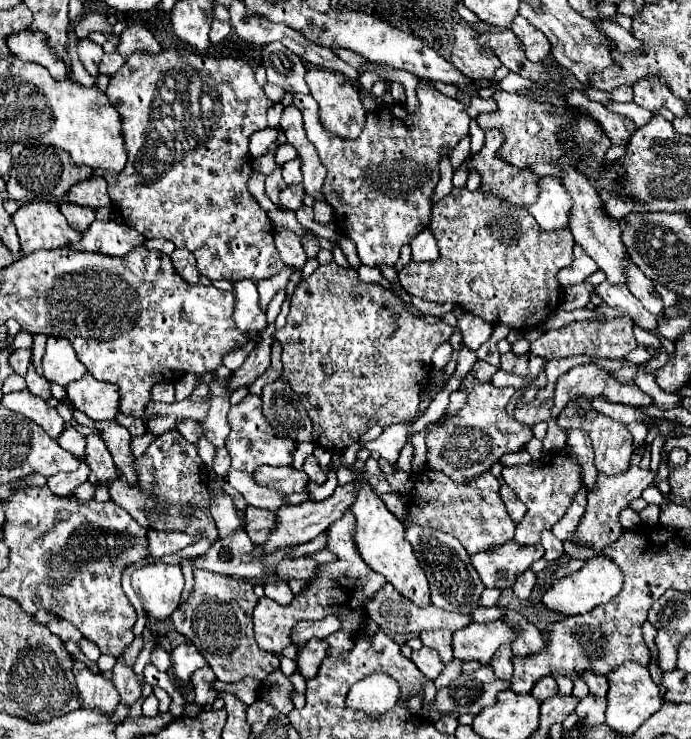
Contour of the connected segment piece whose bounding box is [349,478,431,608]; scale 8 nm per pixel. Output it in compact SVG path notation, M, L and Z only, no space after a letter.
M359 478L355 482L359 482L359 492L357 492L355 502L349 506L349 510L355 516L355 524L357 524L355 532L353 532L353 540L355 540L359 556L371 570L383 574L387 578L387 582L391 582L395 586L395 590L401 592L405 598L409 598L411 602L415 602L421 608L429 606L431 604L429 584L427 584L425 574L413 554L411 544L405 540L403 524L387 510L385 502L379 498L377 492L373 492Z

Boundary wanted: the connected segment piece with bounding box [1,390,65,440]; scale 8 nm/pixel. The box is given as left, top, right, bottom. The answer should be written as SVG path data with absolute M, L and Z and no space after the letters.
M29 390L5 394L1 404L17 414L27 416L35 424L39 424L53 440L57 440L61 436L61 432L65 430L65 420L59 416L59 412L55 408L51 408L43 398L31 394Z

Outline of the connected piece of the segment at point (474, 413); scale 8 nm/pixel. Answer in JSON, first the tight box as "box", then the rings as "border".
{"box":[425,372,533,480],"border":[[[469,372],[465,378],[461,378],[459,388],[467,392],[465,406],[443,424],[433,426],[425,438],[425,444],[433,470],[441,470],[453,480],[469,480],[489,472],[503,454],[523,450],[525,444],[533,438],[533,426],[521,424],[509,416],[507,404],[515,392],[511,386],[497,388],[491,382],[479,382]]]}

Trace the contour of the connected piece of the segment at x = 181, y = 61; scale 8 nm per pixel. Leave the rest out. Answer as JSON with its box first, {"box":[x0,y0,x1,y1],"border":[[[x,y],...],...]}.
{"box":[95,50,285,282],"border":[[[163,50],[163,52],[133,52],[125,66],[115,72],[115,76],[111,76],[111,82],[107,86],[107,98],[109,102],[119,110],[121,118],[123,118],[123,136],[125,136],[125,148],[129,154],[127,166],[121,174],[117,172],[103,172],[103,170],[95,170],[95,176],[103,176],[109,184],[109,196],[113,200],[113,204],[117,206],[117,210],[121,212],[123,220],[127,226],[135,228],[139,234],[143,234],[145,238],[165,238],[175,242],[177,248],[187,248],[195,254],[197,258],[197,268],[203,276],[207,276],[209,280],[229,280],[229,282],[239,282],[243,278],[249,278],[251,282],[259,282],[263,278],[271,278],[275,276],[285,264],[277,254],[277,248],[273,244],[273,224],[269,220],[269,216],[265,214],[265,210],[257,204],[257,200],[253,198],[253,194],[247,190],[247,180],[253,172],[253,160],[249,154],[249,136],[257,130],[265,130],[267,128],[267,110],[273,106],[273,102],[265,96],[263,88],[257,84],[255,80],[255,72],[251,70],[251,66],[243,60],[235,60],[235,58],[213,58],[209,54],[197,54],[197,52],[179,52],[179,50]]]}

